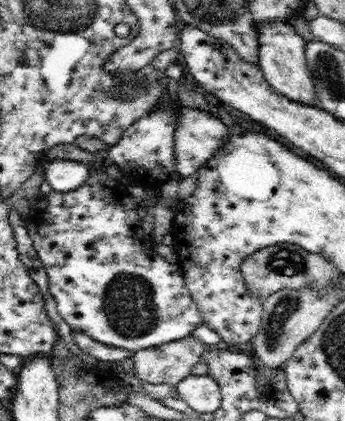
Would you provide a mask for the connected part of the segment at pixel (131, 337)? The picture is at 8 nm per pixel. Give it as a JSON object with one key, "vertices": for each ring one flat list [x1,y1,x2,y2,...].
{"vertices":[[90,166,87,184,83,184,83,186,79,186,75,190,69,190,69,192,51,191,48,194,41,195,33,202,30,214,25,218,28,234,33,240,37,255,48,275,48,290,54,296,58,313,64,318,65,322,69,324,73,331,85,332,97,342,105,343,107,346,124,348,133,353,185,338,203,323,201,311,199,311,197,303,193,302,189,289,185,287,185,277,183,277,181,266,177,262,171,263,165,260,163,256,155,251,156,248,153,248,153,246,143,244,148,235,141,227,142,217,143,211,140,205,133,201,126,185,123,185,123,181,111,178,103,169]]}

